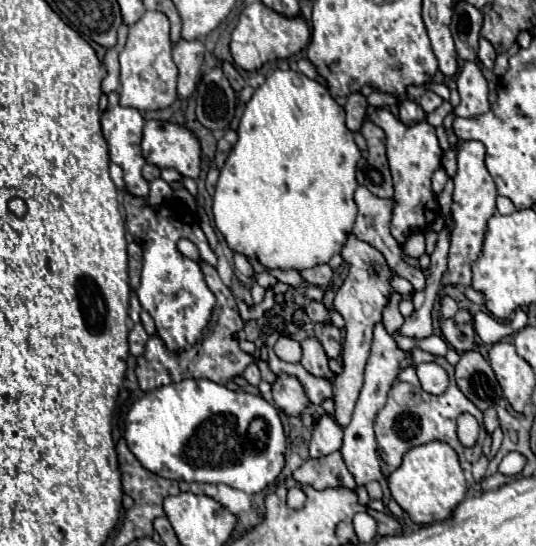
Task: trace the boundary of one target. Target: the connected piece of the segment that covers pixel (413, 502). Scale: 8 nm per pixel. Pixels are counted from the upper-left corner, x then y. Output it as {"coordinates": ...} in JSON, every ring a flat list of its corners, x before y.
{"coordinates":[[431,441,409,449,403,455,403,463,387,477,387,483,393,499,411,517,411,521,419,525,447,519,453,505,457,505,469,489,455,449,443,441]]}

